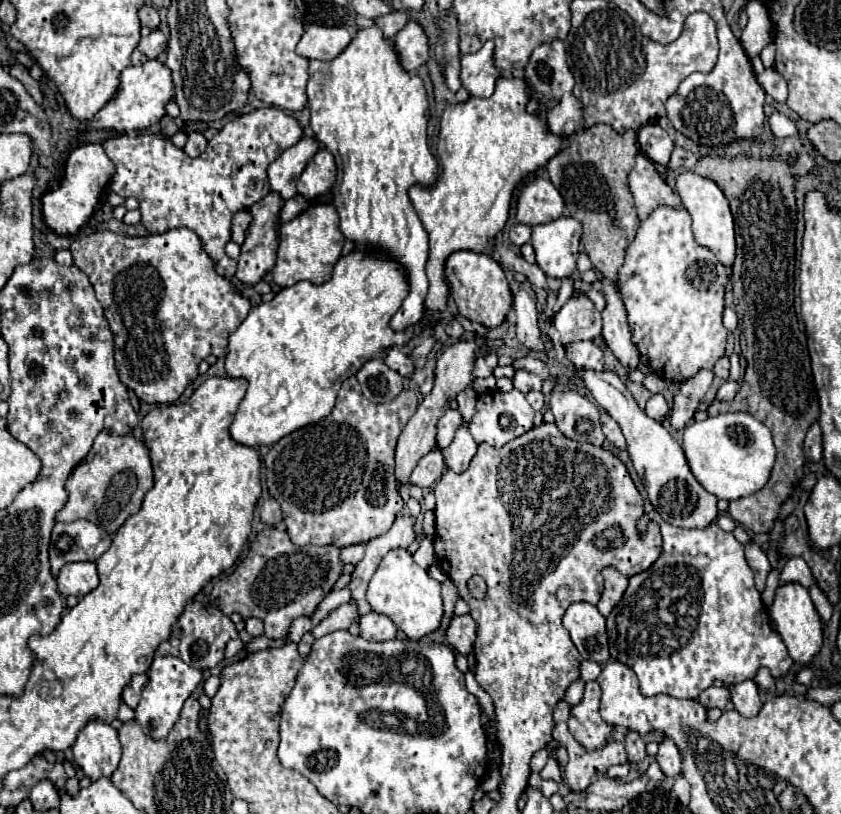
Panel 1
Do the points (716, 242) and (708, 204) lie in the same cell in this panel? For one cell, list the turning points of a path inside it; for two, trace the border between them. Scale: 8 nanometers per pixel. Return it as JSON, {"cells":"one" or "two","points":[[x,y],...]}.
{"cells":"one","points":[[714,223]]}

